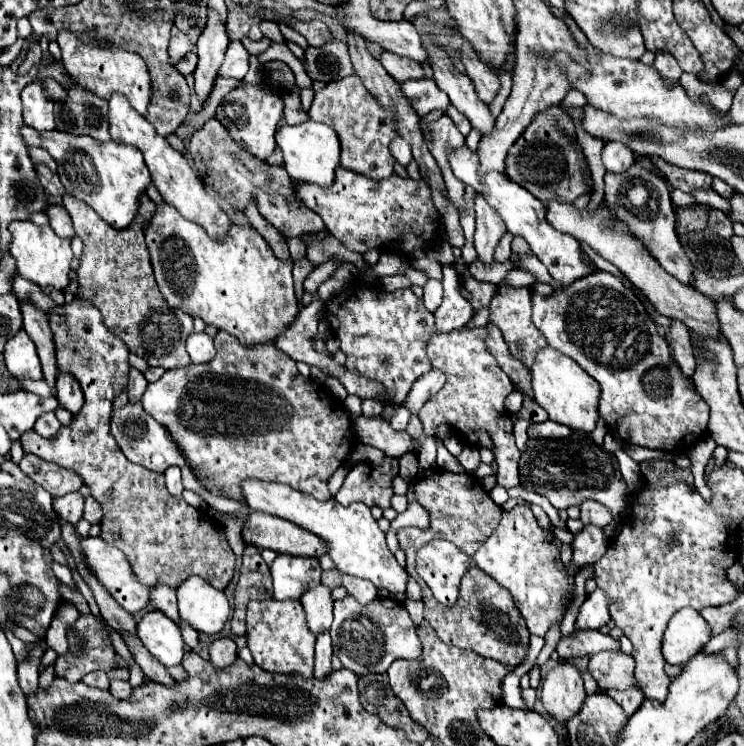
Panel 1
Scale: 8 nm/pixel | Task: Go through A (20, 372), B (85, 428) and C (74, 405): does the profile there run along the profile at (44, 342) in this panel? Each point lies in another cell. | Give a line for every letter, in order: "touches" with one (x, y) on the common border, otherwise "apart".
A: touches (36, 351)
B: touches (54, 344)
C: touches (55, 384)

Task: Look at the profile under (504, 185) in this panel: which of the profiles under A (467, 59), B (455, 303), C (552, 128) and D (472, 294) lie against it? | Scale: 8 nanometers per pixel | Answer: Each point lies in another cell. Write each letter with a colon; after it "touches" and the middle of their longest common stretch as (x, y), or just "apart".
A: apart
B: apart
C: touches (524, 188)
D: apart

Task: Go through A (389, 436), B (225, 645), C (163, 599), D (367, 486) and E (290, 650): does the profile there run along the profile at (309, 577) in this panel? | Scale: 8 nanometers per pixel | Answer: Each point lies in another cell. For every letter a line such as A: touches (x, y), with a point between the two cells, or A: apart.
A: apart
B: apart
C: apart
D: apart
E: touches (285, 599)

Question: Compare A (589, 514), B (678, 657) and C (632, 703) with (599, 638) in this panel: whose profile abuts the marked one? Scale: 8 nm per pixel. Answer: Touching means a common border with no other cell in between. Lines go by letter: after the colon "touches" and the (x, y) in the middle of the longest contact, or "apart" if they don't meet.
A: apart
B: apart
C: apart

